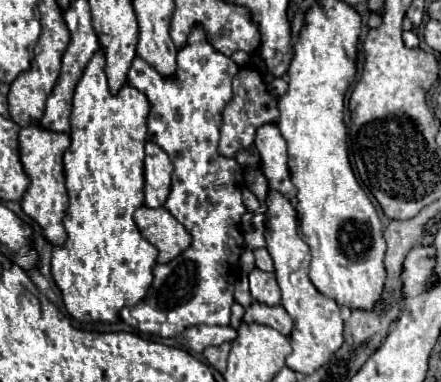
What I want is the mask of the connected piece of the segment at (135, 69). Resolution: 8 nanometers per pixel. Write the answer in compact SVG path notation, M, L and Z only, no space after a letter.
M200 26L190 30L186 46L178 50L176 62L178 62L176 74L166 78L166 76L160 76L146 60L136 56L128 72L128 84L140 90L142 94L146 94L150 102L148 140L158 144L174 164L172 192L164 206L170 210L170 214L174 214L174 218L178 218L178 222L184 224L184 228L192 236L192 244L178 258L174 258L166 266L154 266L154 282L144 302L152 304L154 308L166 314L166 322L160 324L156 332L152 330L152 334L160 334L162 338L174 338L184 328L190 328L196 324L208 324L208 326L230 324L230 306L234 300L234 282L236 282L238 260L240 260L238 254L242 254L244 250L240 224L246 212L246 206L242 202L242 186L244 186L242 170L234 158L226 158L218 152L222 110L232 98L232 78L236 76L238 66L208 42Z

